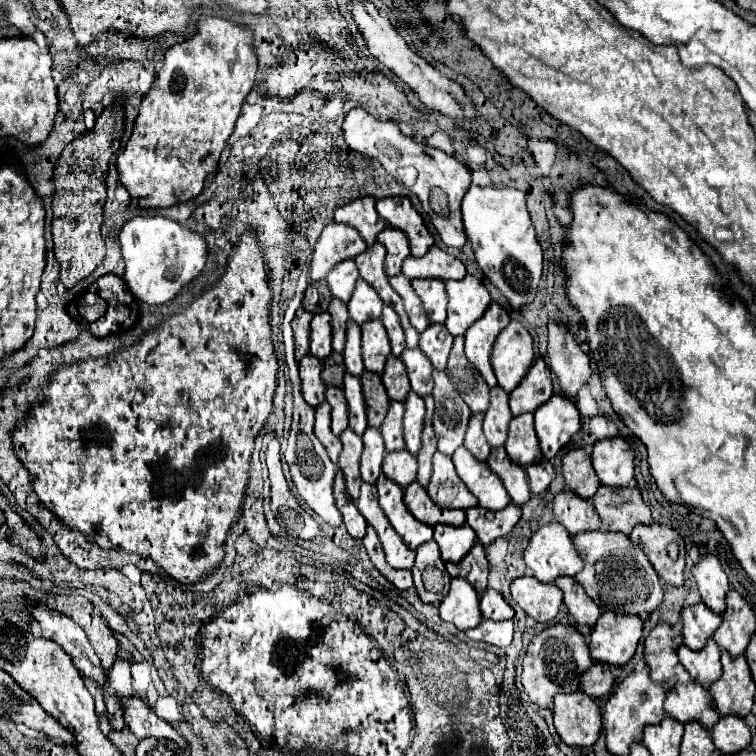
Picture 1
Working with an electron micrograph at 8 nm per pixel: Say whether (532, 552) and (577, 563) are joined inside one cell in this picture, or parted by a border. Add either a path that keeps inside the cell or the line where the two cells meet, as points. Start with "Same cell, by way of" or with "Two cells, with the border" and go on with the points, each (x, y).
Same cell, by way of (562, 549)

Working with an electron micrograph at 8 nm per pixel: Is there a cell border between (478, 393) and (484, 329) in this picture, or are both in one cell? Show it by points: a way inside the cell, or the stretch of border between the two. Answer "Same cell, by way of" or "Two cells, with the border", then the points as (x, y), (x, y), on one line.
Two cells, with the border (464, 336), (465, 354), (472, 367), (479, 371), (479, 374), (485, 379), (490, 389)

